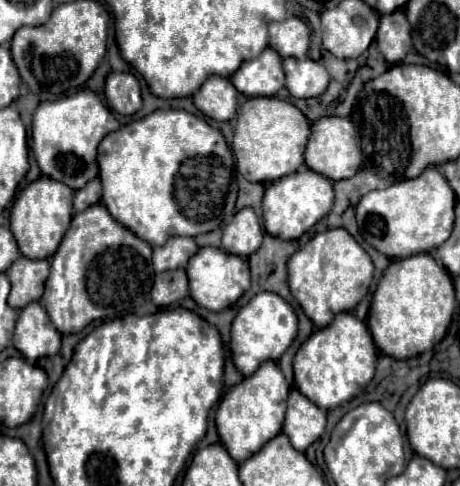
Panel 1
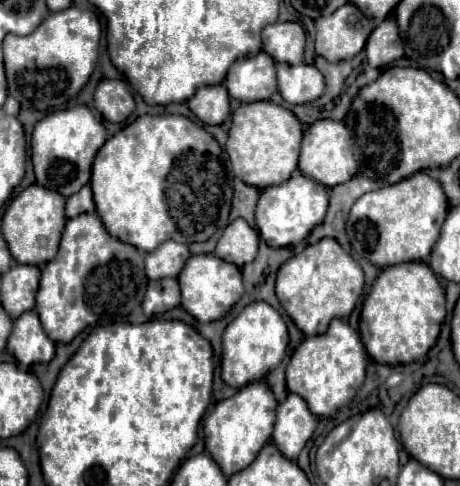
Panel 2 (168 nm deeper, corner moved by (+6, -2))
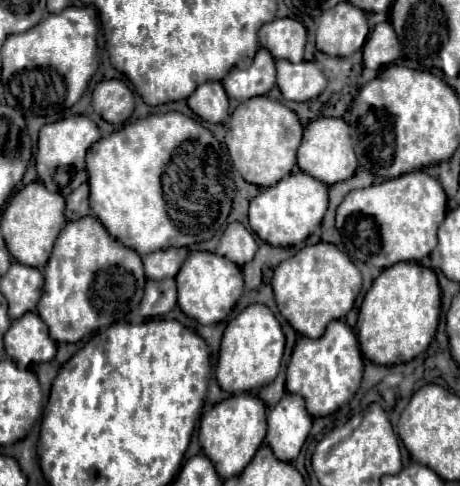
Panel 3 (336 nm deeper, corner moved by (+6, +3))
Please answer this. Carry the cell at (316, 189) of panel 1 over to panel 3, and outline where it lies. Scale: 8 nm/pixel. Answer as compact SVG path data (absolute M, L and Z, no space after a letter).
M297 170L293 174L289 174L287 178L283 178L281 182L277 182L275 186L263 188L249 204L249 226L253 232L257 232L257 236L265 242L269 242L271 246L293 246L303 242L323 220L325 210L327 210L327 186L319 180L315 180L313 176Z

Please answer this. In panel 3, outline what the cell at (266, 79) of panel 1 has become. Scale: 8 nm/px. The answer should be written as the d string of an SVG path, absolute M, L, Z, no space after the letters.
M261 48L249 68L233 68L221 84L225 86L225 92L243 102L255 96L267 94L275 86L275 60L269 54L269 50Z

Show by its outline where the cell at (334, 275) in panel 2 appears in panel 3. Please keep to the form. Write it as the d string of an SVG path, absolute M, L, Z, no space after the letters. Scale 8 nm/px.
M319 242L305 246L295 256L283 260L273 272L273 290L279 312L303 336L319 338L331 320L343 320L353 308L361 290L361 272L337 246Z

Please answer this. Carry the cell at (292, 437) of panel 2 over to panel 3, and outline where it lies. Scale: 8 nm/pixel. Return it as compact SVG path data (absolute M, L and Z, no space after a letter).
M285 394L281 398L281 402L269 410L267 422L269 422L269 428L267 428L265 442L271 446L271 450L275 446L275 456L279 460L293 462L299 456L301 446L305 444L305 440L307 440L307 436L311 432L311 422L313 422L309 412L305 410L305 400L299 394Z

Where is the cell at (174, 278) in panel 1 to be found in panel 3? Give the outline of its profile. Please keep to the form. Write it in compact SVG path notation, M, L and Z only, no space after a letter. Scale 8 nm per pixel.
M163 278L161 282L149 280L145 284L145 294L141 300L141 314L145 318L161 318L171 312L177 304L177 286L173 278Z

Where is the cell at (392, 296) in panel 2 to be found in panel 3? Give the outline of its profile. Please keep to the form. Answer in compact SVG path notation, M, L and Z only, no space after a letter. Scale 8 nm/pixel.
M399 262L397 266L385 268L365 294L359 310L357 338L361 352L375 364L403 364L423 354L439 324L441 312L441 290L433 270L417 262Z

